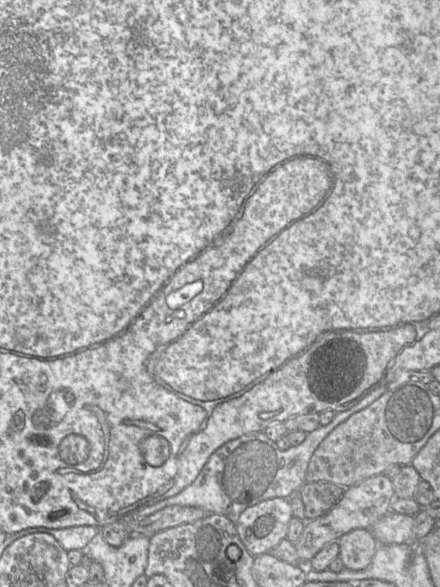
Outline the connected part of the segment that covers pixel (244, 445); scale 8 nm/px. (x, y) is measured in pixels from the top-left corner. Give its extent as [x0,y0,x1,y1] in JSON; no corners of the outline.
[133,387,386,519]

